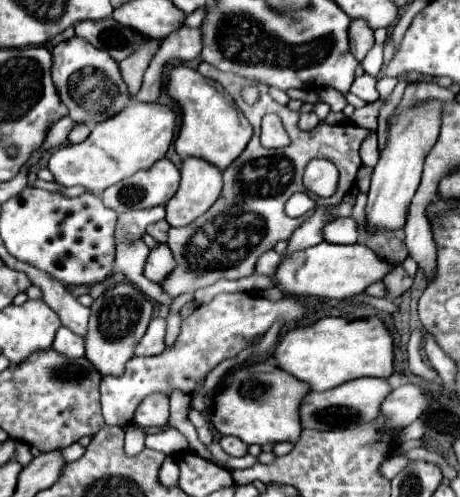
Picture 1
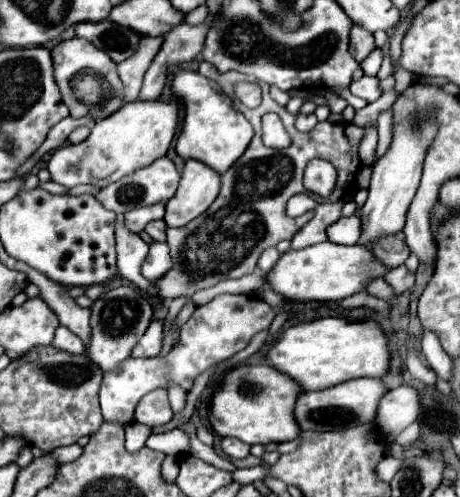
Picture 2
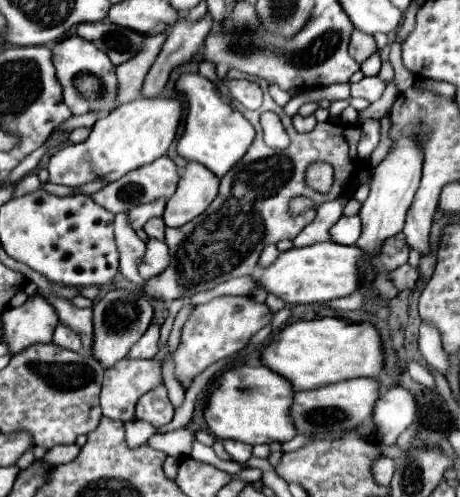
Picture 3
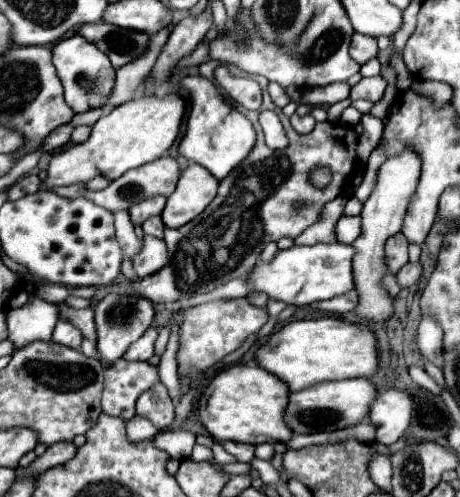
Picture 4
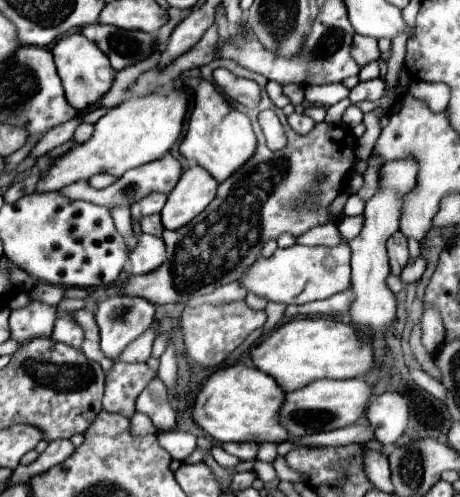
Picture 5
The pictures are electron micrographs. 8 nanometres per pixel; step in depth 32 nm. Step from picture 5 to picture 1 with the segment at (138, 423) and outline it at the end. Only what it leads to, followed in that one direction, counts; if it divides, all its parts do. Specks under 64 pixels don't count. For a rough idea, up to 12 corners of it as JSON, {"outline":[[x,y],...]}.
{"outline":[[130,424],[126,428],[124,450],[134,456],[144,450],[144,428]]}

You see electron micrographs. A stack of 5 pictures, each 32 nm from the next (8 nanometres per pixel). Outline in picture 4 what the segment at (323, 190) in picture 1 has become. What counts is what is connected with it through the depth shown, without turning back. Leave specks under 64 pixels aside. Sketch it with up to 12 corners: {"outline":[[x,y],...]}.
{"outline":[[316,168],[310,180],[317,188],[325,188],[330,182],[328,168]]}

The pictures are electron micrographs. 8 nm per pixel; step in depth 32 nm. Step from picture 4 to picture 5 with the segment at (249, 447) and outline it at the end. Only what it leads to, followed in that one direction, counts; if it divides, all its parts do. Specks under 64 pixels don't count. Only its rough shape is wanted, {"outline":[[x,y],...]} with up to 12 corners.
{"outline":[[226,442],[222,448],[240,460],[254,460],[260,444]]}

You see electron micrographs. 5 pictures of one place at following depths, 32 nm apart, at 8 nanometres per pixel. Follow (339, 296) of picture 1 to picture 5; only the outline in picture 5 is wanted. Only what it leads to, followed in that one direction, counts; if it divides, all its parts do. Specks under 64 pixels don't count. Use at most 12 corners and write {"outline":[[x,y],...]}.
{"outline":[[278,248],[238,282],[268,302],[350,288],[350,248]]}

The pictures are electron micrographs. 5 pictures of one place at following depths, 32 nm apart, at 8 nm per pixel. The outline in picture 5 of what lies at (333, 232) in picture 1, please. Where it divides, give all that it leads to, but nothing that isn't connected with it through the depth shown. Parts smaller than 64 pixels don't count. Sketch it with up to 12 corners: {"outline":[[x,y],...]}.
{"outline":[[340,216],[342,238],[350,242],[364,226],[364,216]]}

